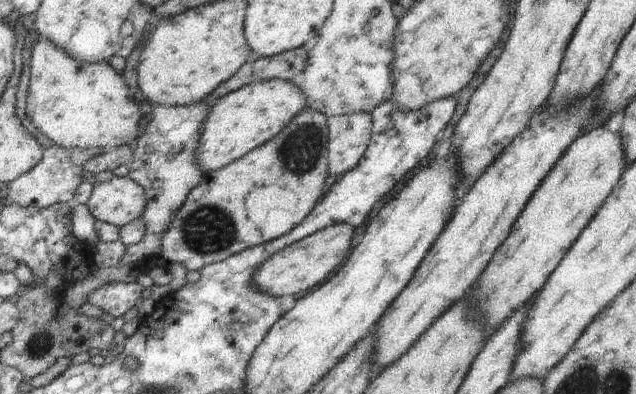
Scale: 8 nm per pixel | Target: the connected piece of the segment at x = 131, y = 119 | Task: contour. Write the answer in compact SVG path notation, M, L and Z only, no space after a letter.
M38 36L31 49L31 78L27 97L27 112L32 124L52 140L53 144L65 148L95 148L101 146L106 150L128 146L136 137L139 139L139 124L147 107L137 104L135 96L129 95L123 74L117 73L108 62L85 64L76 57L69 56L63 48L53 44L53 40L45 40Z

